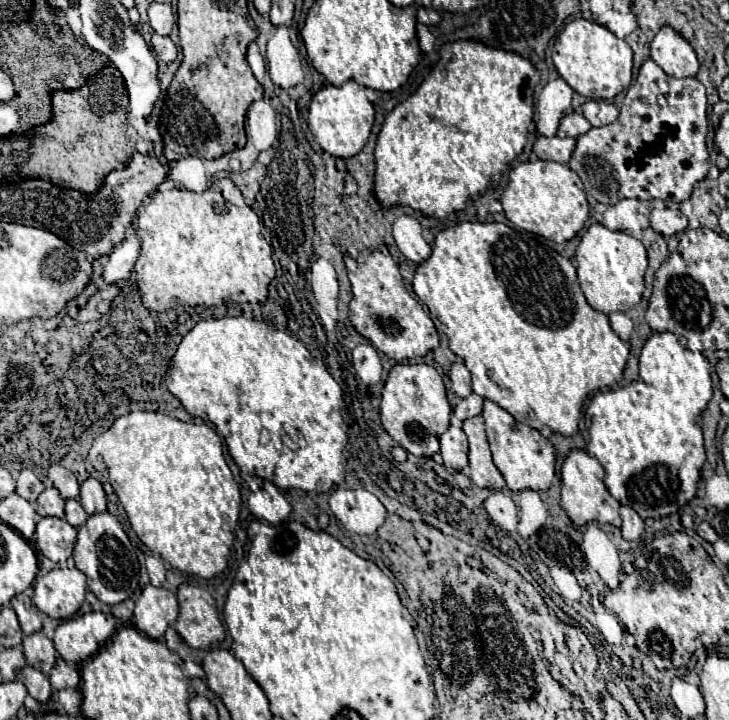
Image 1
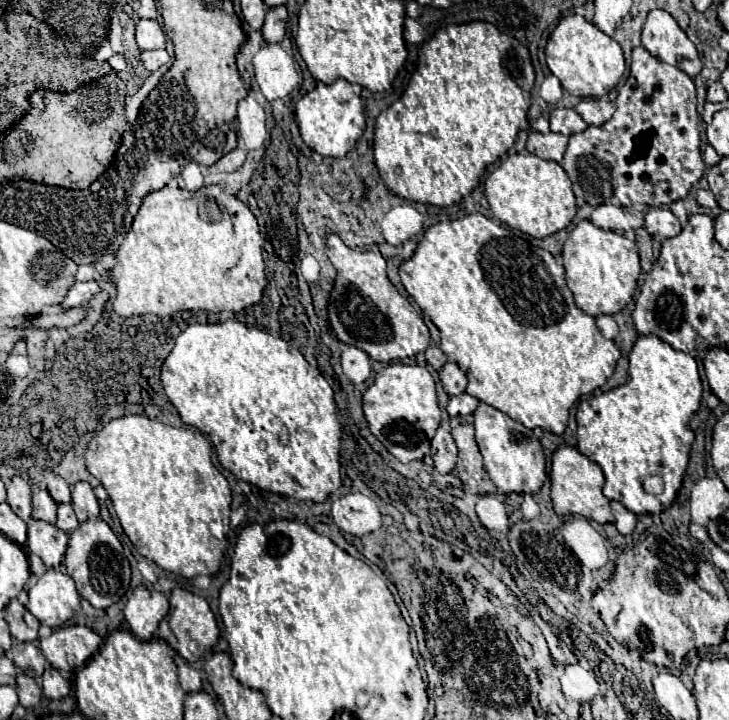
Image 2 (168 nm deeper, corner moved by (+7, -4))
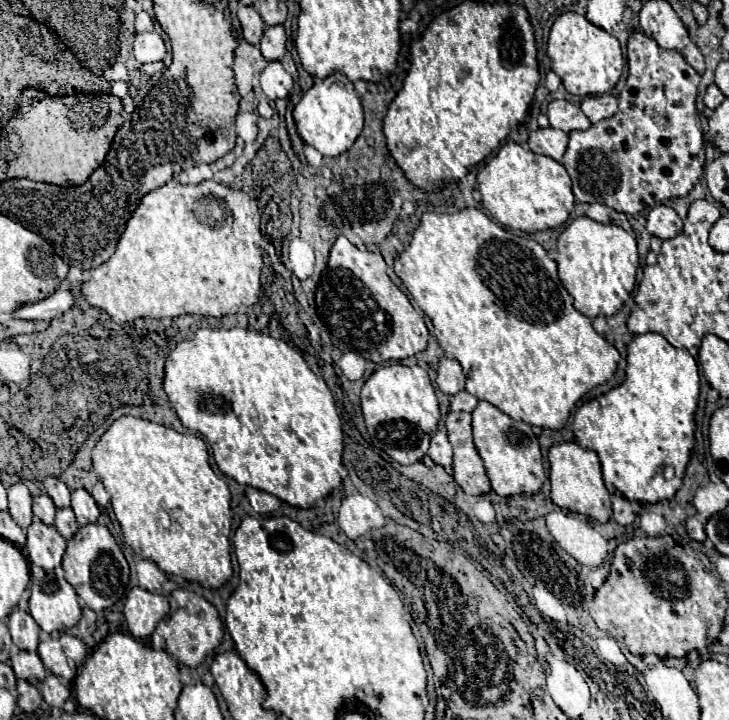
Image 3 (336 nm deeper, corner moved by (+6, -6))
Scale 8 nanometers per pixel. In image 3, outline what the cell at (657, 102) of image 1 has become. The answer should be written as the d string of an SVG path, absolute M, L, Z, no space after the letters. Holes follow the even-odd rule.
M634 31L628 39L628 81L618 95L618 113L592 125L588 131L570 133L562 165L572 179L574 197L580 203L602 203L634 215L666 199L688 195L704 171L704 139L696 115L698 83L700 75L686 65L678 51L666 51L648 35Z

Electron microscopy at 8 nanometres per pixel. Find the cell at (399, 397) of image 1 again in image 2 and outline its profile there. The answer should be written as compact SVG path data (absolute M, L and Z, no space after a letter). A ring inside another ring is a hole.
M391 363L383 367L375 375L373 385L363 393L363 413L371 433L401 463L423 459L429 453L431 437L435 435L441 421L435 381L431 373L419 365Z

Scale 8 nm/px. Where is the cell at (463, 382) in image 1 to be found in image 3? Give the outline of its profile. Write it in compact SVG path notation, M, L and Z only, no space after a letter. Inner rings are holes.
M444 357L440 361L440 367L438 367L438 379L436 379L438 387L442 393L446 395L456 395L464 389L464 383L466 383L466 377L462 373L462 367L456 359L452 357Z

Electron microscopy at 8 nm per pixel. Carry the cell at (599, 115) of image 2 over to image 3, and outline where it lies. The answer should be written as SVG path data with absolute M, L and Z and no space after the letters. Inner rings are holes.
M596 95L586 97L582 101L582 111L590 119L590 123L598 123L602 119L612 117L618 111L618 101L614 95Z

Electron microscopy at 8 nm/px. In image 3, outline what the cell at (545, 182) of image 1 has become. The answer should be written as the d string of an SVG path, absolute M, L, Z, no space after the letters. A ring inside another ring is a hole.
M506 143L496 157L492 157L478 173L478 191L482 195L482 205L490 215L512 231L538 233L546 229L556 229L568 221L574 209L572 181L566 169L544 155L536 155L516 143Z

